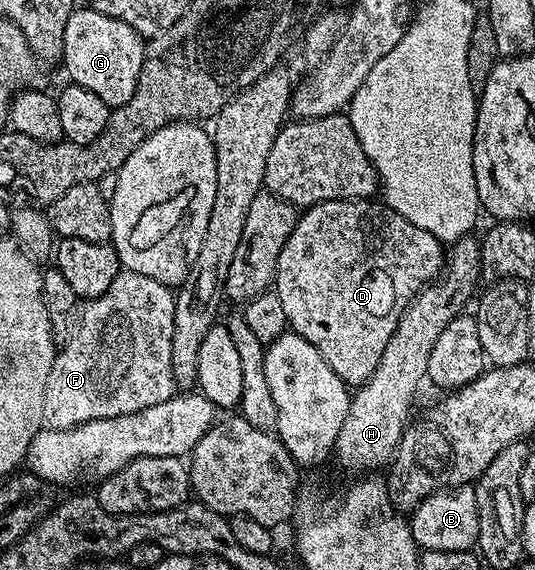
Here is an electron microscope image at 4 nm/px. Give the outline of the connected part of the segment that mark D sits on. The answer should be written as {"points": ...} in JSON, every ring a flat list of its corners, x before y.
{"points":[[342,200,339,202,318,202,316,206,310,206,298,217,291,236,283,244,277,261,277,277,275,279,275,293,283,304,283,312,289,321,288,329,298,334,303,340,307,340,327,360,332,370,345,381,350,388,360,387,375,372,379,360,383,356,383,348,387,348,387,340,395,332,397,322,401,319,401,313,406,306,413,301,413,296,424,290,426,285,441,273,447,257,446,247,431,232,423,232,423,228,415,228,399,212,395,212,390,206,386,206,381,200]]}

